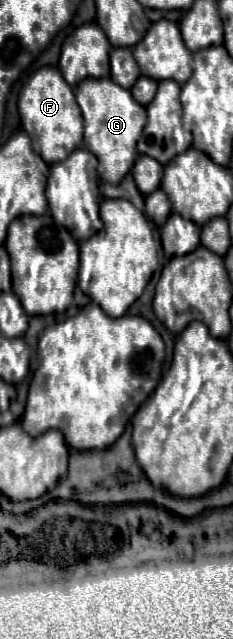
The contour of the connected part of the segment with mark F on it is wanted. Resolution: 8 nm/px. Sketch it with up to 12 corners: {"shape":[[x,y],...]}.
{"shape":[[40,68],[18,98],[46,164],[82,144],[82,112],[58,68]]}

